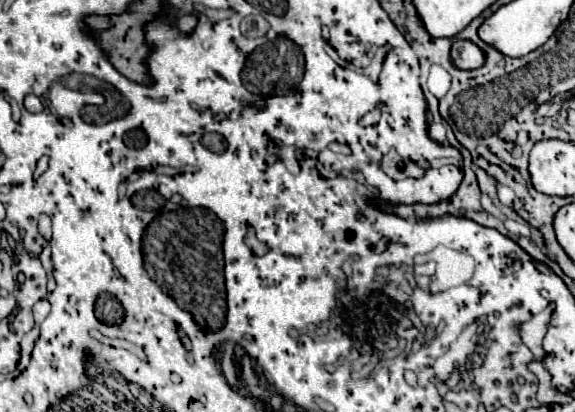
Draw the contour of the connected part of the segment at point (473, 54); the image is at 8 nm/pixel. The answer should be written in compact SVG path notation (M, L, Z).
M452 39L452 65L460 69L478 69L484 63L484 53L470 41Z

